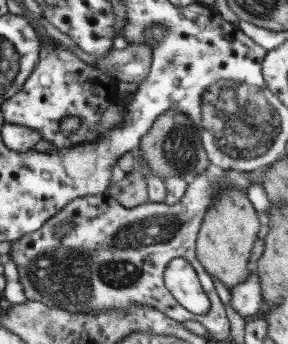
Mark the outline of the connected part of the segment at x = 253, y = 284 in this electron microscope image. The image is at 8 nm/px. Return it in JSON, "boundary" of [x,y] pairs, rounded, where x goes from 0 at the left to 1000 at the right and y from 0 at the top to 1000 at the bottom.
{"boundary":[[[872,785],[865,808],[830,826],[823,837],[795,843],[802,849],[802,890],[844,919],[844,924],[872,924],[872,919],[899,919],[913,907],[913,860],[906,860],[906,814],[899,814],[899,791]]]}

